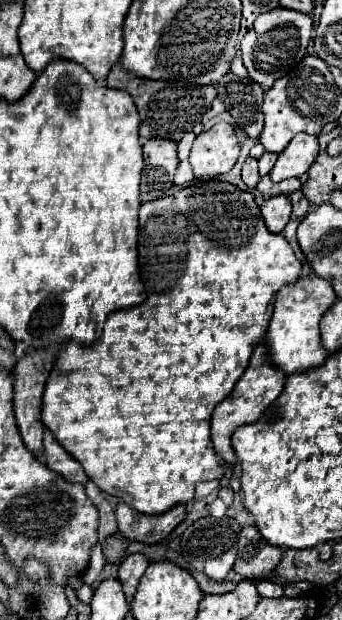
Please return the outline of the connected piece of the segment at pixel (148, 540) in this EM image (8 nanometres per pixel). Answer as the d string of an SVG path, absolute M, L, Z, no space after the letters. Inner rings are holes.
M120 500L116 508L116 520L120 532L134 542L144 542L144 544L158 544L164 540L182 520L186 518L186 506L178 504L172 510L160 514L160 516L144 516L138 514L134 508L124 504Z

